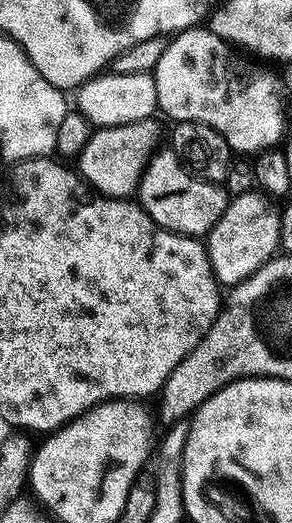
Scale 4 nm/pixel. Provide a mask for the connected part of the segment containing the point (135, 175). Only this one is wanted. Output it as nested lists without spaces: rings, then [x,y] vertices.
[[[157,119],[136,121],[115,127],[101,127],[83,147],[79,158],[79,173],[100,196],[132,198],[138,192],[141,176],[158,152],[157,140],[161,137],[161,125]]]

